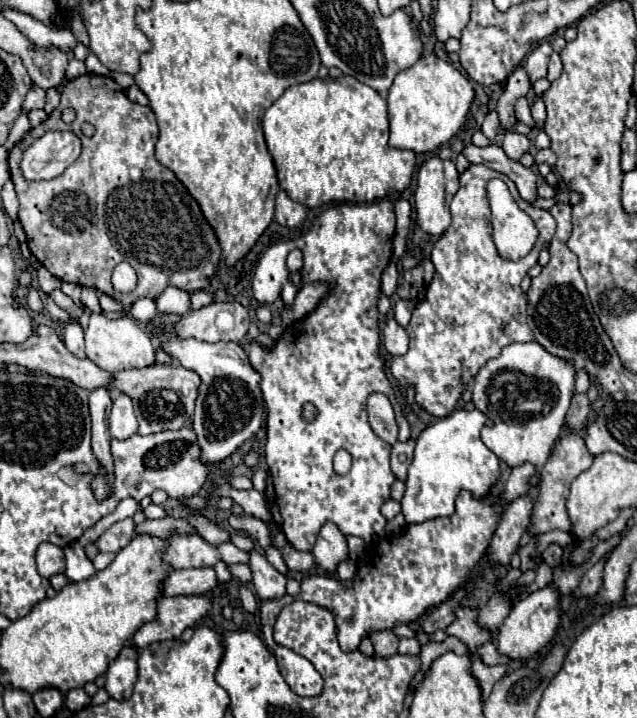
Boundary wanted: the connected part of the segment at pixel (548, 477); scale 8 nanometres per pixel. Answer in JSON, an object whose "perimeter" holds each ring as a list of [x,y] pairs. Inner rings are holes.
{"perimeter":[[[567,431],[565,435],[559,437],[559,441],[555,443],[555,447],[553,447],[553,451],[541,471],[541,487],[539,487],[539,495],[535,501],[535,509],[533,509],[533,517],[531,517],[531,525],[529,525],[529,535],[543,535],[553,529],[561,529],[565,533],[573,531],[571,519],[567,515],[567,499],[569,499],[571,483],[575,481],[575,477],[579,473],[589,469],[591,463],[593,463],[593,455],[587,451],[585,441],[579,433]]]}

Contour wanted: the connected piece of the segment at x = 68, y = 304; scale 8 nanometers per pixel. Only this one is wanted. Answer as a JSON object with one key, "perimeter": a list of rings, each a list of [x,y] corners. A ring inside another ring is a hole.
{"perimeter":[[[55,289],[55,291],[51,293],[51,297],[53,297],[53,301],[55,301],[55,303],[57,303],[61,309],[65,309],[65,311],[67,311],[67,313],[69,313],[69,315],[75,319],[75,321],[77,321],[77,319],[83,315],[81,307],[79,307],[79,305],[77,305],[77,303],[75,303],[71,297],[67,297],[67,295],[65,295],[61,289]]]}

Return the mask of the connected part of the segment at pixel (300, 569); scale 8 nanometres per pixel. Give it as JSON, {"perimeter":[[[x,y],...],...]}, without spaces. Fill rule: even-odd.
{"perimeter":[[[291,545],[283,547],[281,553],[283,553],[283,559],[285,559],[285,563],[287,563],[287,567],[289,567],[291,571],[297,571],[297,573],[311,573],[311,571],[317,567],[311,553],[295,551]]]}

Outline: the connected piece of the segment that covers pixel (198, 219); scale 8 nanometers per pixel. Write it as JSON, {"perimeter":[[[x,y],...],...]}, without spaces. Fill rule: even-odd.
{"perimeter":[[[87,73],[83,77],[71,79],[61,91],[59,107],[39,127],[33,127],[29,133],[23,135],[19,143],[9,149],[11,181],[19,197],[19,221],[27,233],[31,253],[45,269],[51,271],[51,275],[61,281],[95,287],[121,303],[133,303],[139,297],[157,299],[167,285],[175,285],[187,293],[205,289],[209,285],[209,277],[215,273],[215,267],[219,263],[221,247],[213,229],[201,215],[197,201],[189,195],[189,191],[173,175],[173,171],[169,171],[155,159],[155,143],[157,123],[151,107],[129,101],[121,85],[117,85],[111,77]],[[65,107],[73,107],[77,111],[77,119],[71,125],[65,125],[61,121],[61,111]],[[85,121],[95,127],[93,137],[85,137],[81,133],[81,123]],[[49,129],[73,131],[81,139],[83,149],[79,159],[69,165],[63,175],[51,181],[31,183],[21,175],[19,169],[21,151]],[[121,261],[129,261],[139,277],[137,289],[131,293],[119,293],[111,285],[113,267]]]}

